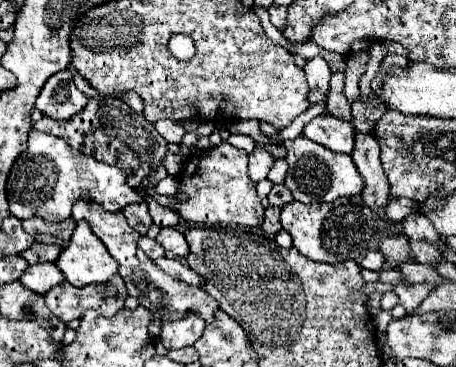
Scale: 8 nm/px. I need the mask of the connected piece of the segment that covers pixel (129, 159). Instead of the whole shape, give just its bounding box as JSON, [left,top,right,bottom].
[34,98,168,188]

